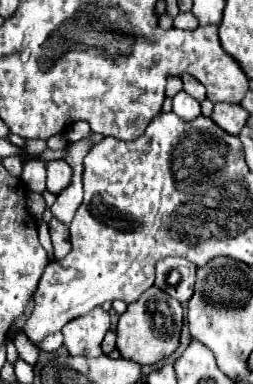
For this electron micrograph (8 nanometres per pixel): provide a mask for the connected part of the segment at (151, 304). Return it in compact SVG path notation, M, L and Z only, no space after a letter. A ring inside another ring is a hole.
M150 287L142 293L136 303L130 303L126 313L120 315L116 333L116 349L120 351L122 359L130 359L138 365L154 365L166 357L170 357L178 349L182 329L182 305L166 295L158 287Z

